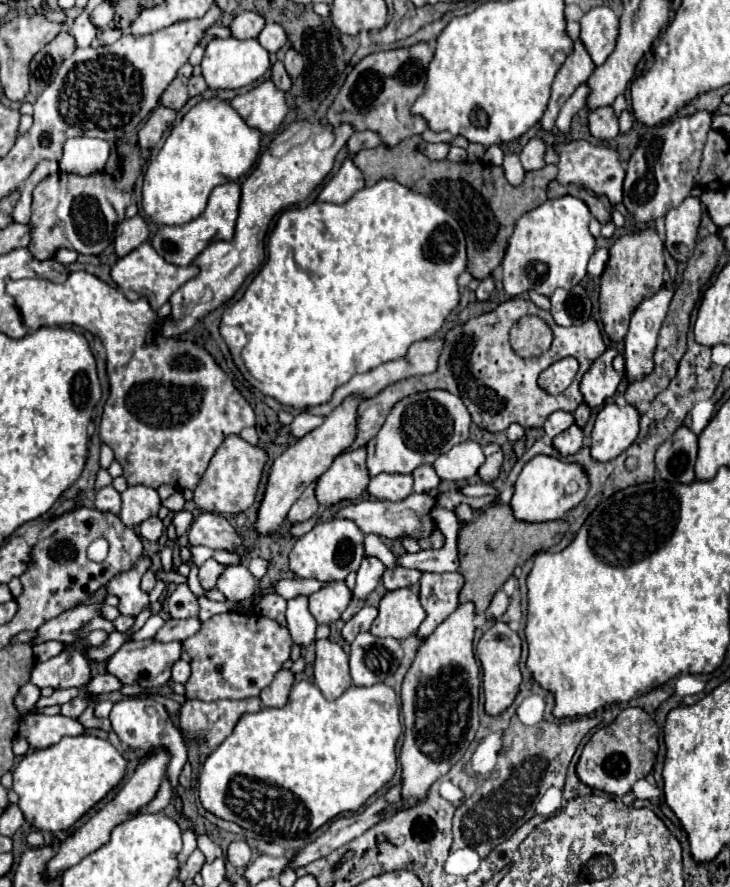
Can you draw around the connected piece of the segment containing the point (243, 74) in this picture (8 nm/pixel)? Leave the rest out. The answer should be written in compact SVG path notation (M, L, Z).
M212 38L202 58L202 76L212 90L234 90L256 82L270 68L270 56L258 40Z

